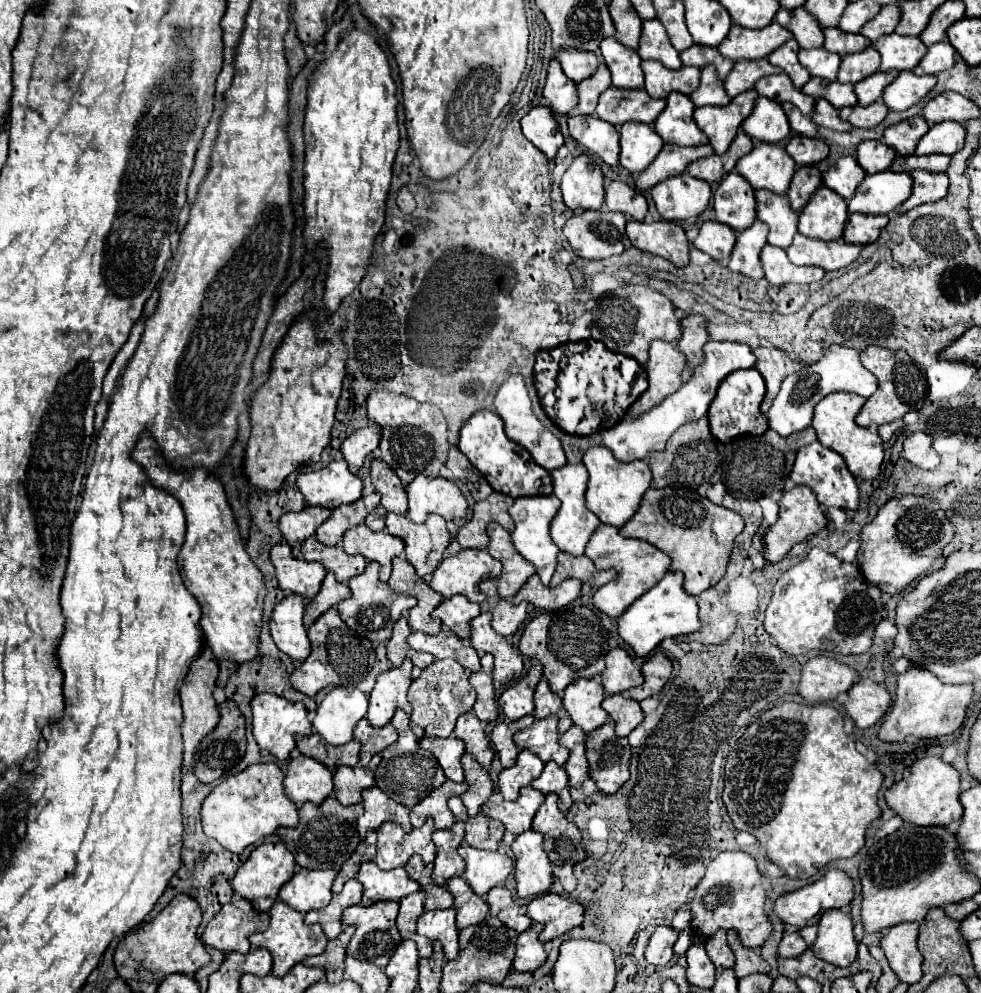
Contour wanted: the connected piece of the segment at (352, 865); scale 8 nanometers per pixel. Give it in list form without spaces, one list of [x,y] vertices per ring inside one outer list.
[[[356,850],[346,862],[344,862],[344,866],[340,868],[340,872],[338,872],[338,876],[336,876],[336,880],[334,880],[334,886],[332,886],[332,892],[336,890],[336,894],[342,890],[342,886],[344,886],[344,882],[346,880],[350,880],[350,878],[356,878],[356,874],[358,874],[358,868],[360,868],[360,864],[366,860],[366,856],[360,852],[360,850]]]

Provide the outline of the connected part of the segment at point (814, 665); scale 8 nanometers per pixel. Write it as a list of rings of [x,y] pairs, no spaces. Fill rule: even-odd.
[[[814,656],[802,666],[800,696],[804,696],[808,704],[836,700],[840,694],[846,694],[856,680],[860,680],[856,668],[830,656]]]

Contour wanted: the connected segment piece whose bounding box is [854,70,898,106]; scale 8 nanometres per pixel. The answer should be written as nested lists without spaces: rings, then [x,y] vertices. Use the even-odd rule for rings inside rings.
[[[892,70],[892,72],[876,72],[876,74],[860,80],[860,84],[854,86],[856,96],[858,96],[858,104],[860,104],[860,106],[870,106],[872,102],[880,100],[884,88],[886,88],[896,76],[898,76],[898,72]]]

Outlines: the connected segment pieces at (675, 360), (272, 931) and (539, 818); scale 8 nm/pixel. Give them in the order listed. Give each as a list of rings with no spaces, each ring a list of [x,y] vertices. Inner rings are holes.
[[[652,340],[648,354],[648,390],[632,404],[632,408],[628,410],[630,416],[638,416],[640,412],[646,412],[648,408],[656,406],[660,400],[664,400],[664,396],[670,396],[682,384],[680,374],[686,366],[686,356],[676,348],[676,344]]]
[[[276,900],[272,910],[270,910],[270,926],[266,932],[258,932],[258,934],[252,934],[250,936],[250,944],[256,946],[256,948],[266,948],[270,950],[272,954],[272,974],[274,976],[286,976],[290,972],[292,966],[296,966],[298,962],[302,962],[304,958],[308,956],[314,956],[314,954],[322,954],[326,944],[328,944],[328,938],[322,930],[320,924],[306,924],[304,922],[304,916],[290,908],[286,902],[282,900]]]
[[[548,794],[544,804],[534,816],[532,830],[544,834],[546,840],[546,850],[552,850],[556,856],[554,860],[560,864],[570,862],[576,864],[584,860],[586,852],[580,846],[580,832],[576,824],[566,820],[566,816],[558,808],[558,796]]]

